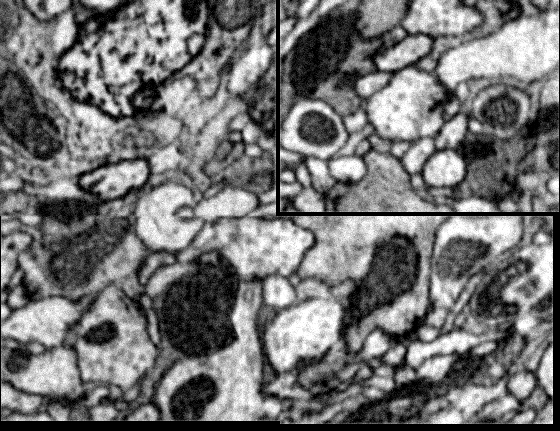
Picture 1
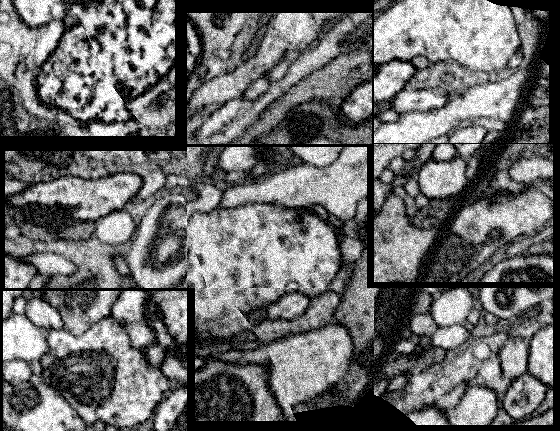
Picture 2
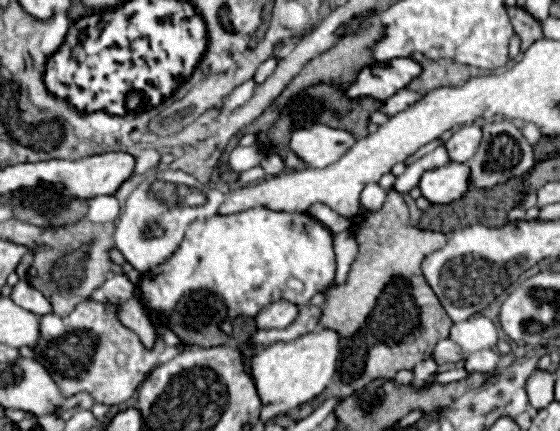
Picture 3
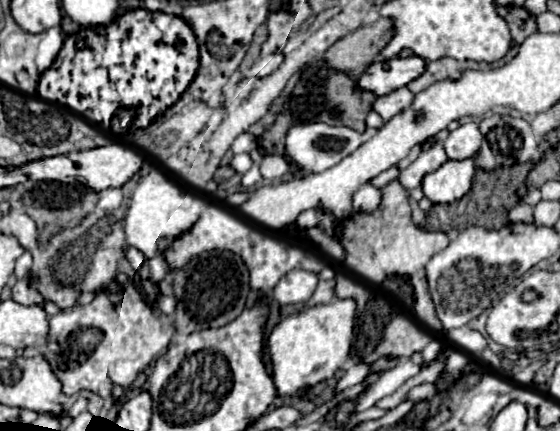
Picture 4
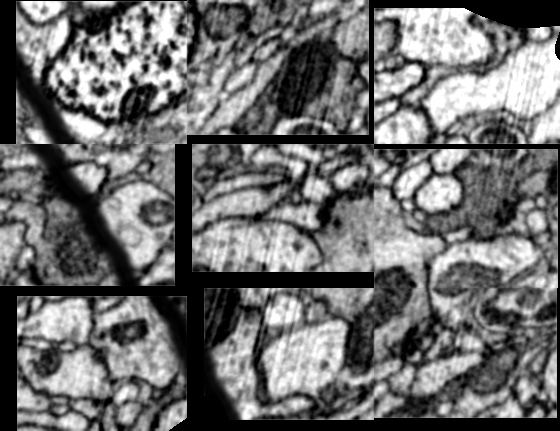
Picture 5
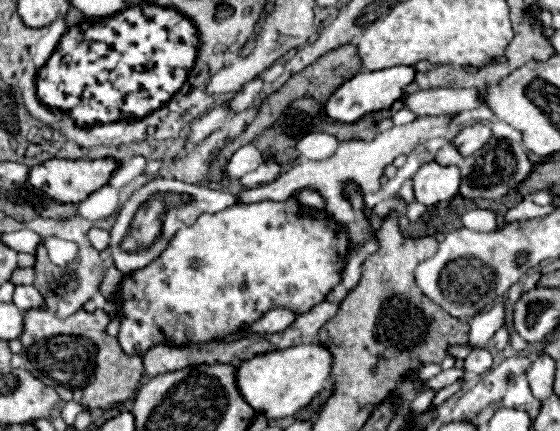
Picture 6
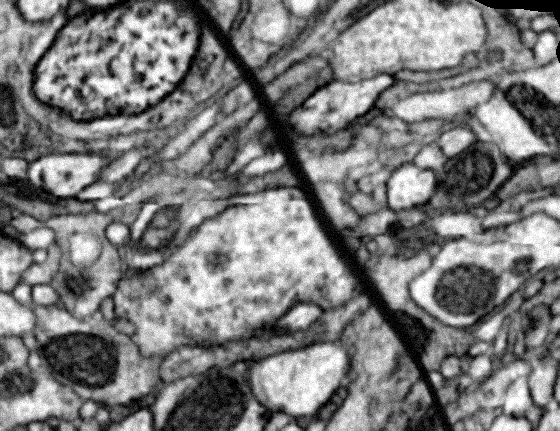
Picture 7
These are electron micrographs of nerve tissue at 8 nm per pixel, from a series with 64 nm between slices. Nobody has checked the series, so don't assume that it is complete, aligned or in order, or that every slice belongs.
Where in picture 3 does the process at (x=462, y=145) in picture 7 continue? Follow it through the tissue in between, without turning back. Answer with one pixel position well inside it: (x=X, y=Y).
(x=461, y=147)

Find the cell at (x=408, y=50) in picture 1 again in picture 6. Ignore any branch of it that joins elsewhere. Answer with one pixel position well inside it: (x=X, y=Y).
(x=367, y=92)

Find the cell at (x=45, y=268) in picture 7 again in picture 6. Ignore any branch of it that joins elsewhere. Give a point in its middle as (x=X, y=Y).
(x=22, y=277)

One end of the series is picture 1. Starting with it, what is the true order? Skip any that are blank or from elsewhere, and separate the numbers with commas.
1, 5, 4, 3, 2, 6, 7

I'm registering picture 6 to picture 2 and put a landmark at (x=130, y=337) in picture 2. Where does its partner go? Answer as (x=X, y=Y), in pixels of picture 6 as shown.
(x=113, y=318)

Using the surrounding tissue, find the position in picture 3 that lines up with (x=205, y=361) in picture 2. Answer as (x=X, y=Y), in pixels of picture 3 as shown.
(x=182, y=355)

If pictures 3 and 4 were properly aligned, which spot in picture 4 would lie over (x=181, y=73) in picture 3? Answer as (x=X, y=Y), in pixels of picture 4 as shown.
(x=169, y=96)

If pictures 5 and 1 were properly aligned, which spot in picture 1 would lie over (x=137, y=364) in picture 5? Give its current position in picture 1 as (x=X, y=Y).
(x=102, y=370)

